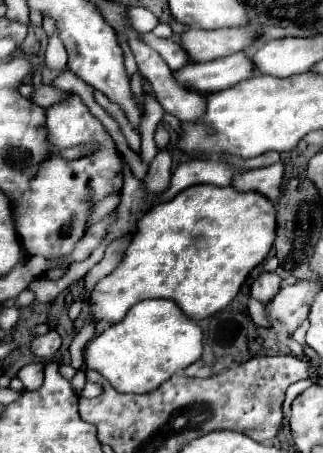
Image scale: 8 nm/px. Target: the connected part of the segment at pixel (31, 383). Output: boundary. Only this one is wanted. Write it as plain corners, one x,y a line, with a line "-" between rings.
35,362
35,364
27,364
17,372
17,378
23,382
25,390
37,390
43,384
43,368
45,364

